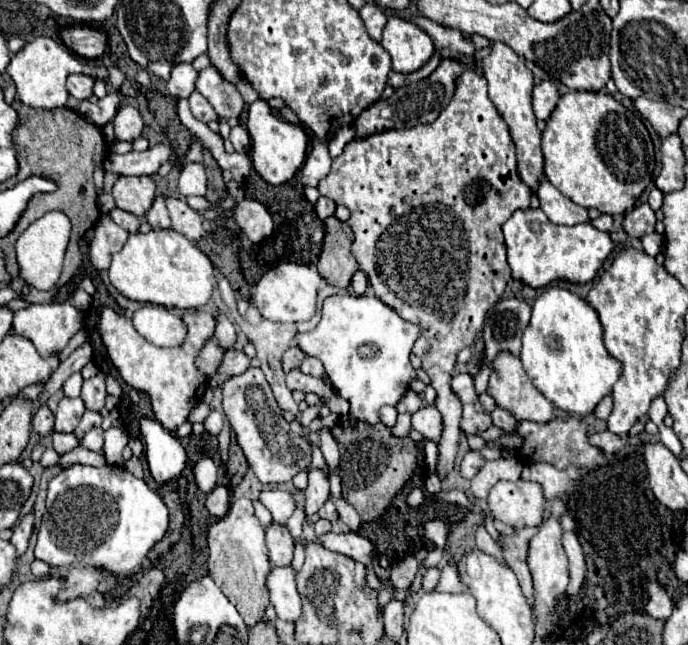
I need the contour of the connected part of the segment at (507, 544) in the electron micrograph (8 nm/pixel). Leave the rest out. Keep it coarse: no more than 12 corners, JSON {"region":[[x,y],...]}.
{"region":[[539,527],[503,535],[505,561],[517,575],[533,611],[533,581],[527,569],[527,545]]}

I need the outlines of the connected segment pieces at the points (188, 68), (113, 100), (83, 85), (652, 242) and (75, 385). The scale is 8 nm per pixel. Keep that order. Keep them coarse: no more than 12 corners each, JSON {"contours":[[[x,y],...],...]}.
{"contours":[[[191,63],[171,69],[165,87],[171,97],[187,99],[197,71]],[[109,93],[105,99],[80,103],[78,111],[89,123],[103,127],[127,97]],[[67,77],[67,91],[79,101],[93,95],[93,79]],[[643,235],[641,243],[653,257],[663,251],[663,235]],[[81,373],[63,383],[65,397],[79,397],[83,385]]]}

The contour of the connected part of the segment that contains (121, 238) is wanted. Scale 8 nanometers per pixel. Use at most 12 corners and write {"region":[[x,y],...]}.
{"region":[[109,217],[95,225],[89,257],[97,271],[109,269],[129,231]]}

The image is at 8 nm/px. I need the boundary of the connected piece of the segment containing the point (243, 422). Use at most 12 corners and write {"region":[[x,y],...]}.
{"region":[[261,367],[221,383],[237,443],[263,485],[289,483],[311,447]]}

